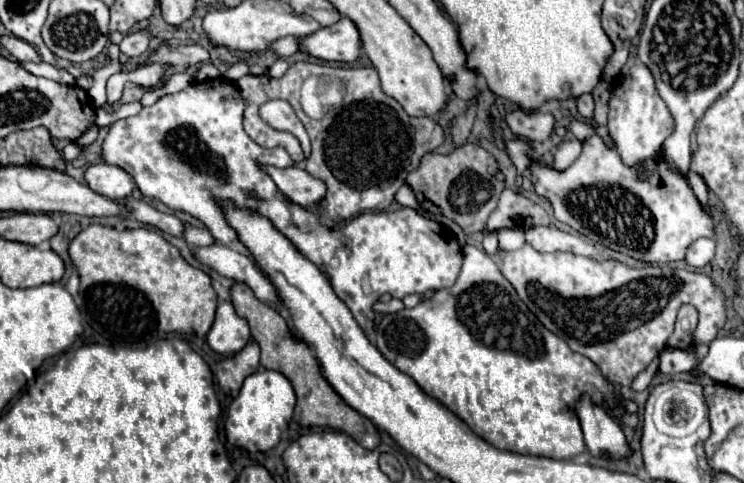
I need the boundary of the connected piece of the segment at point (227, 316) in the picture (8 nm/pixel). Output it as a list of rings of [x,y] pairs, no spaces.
[[[220,302],[216,320],[208,332],[208,344],[218,354],[236,354],[250,340],[248,322],[236,314],[232,302]]]

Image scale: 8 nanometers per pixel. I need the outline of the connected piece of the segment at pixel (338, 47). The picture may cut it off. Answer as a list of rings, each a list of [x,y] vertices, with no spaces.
[[[340,18],[336,24],[312,32],[312,36],[298,38],[298,48],[328,62],[354,62],[362,50],[358,30],[348,18]]]

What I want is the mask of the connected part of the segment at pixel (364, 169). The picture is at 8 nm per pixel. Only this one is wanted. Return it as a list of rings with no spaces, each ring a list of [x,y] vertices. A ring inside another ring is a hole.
[[[296,62],[288,68],[288,72],[282,78],[270,78],[266,74],[258,78],[264,80],[254,80],[252,86],[242,86],[240,90],[250,92],[252,88],[256,106],[274,98],[288,100],[294,106],[298,118],[306,126],[306,132],[312,140],[312,154],[306,160],[306,172],[314,178],[324,180],[328,186],[326,198],[320,202],[320,222],[330,228],[338,228],[362,210],[386,210],[394,200],[394,192],[404,184],[406,174],[420,166],[424,154],[434,152],[444,142],[444,130],[440,122],[428,116],[408,116],[394,98],[386,96],[380,90],[378,74],[374,68],[328,70],[328,66]],[[316,68],[320,74],[338,76],[346,84],[344,108],[340,108],[340,112],[336,114],[324,116],[322,120],[308,118],[298,102],[302,82],[310,74],[316,74]]]

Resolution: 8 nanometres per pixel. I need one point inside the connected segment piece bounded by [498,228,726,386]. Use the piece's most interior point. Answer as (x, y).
(620, 317)

